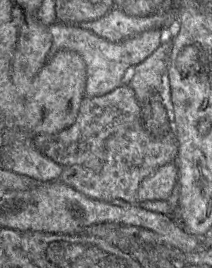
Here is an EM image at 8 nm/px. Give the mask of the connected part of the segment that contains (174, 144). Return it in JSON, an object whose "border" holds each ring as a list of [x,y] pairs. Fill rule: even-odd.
{"border":[[[141,124],[119,131],[107,140],[106,161],[101,169],[93,170],[81,165],[64,166],[59,180],[90,198],[105,202],[122,199],[129,204],[139,203],[137,191],[141,181],[161,166],[175,162],[177,154],[178,141],[174,125],[167,136],[156,138]]]}

